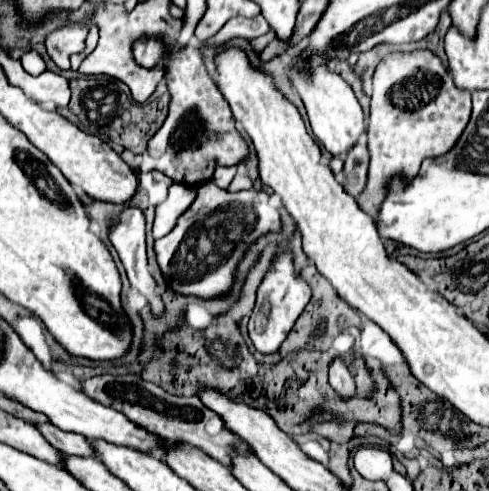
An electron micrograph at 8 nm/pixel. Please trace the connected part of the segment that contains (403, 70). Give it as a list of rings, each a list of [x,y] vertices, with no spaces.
[[[432,50],[392,52],[382,58],[376,66],[370,94],[370,170],[368,186],[358,200],[360,208],[376,216],[382,196],[386,194],[386,184],[394,174],[402,172],[414,178],[426,156],[446,154],[464,132],[470,120],[470,108],[470,92],[454,86],[452,76]]]

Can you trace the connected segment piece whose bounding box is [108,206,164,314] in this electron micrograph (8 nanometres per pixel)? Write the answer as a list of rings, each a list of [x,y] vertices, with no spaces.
[[[128,206],[120,212],[118,222],[108,228],[108,238],[116,248],[126,272],[128,280],[134,288],[138,288],[152,306],[154,314],[162,314],[164,306],[160,296],[156,296],[156,282],[148,274],[146,264],[146,218],[144,212],[136,206]]]

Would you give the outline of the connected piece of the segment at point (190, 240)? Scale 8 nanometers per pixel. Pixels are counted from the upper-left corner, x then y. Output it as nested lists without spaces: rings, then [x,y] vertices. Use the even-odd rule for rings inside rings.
[[[206,182],[198,188],[194,204],[180,216],[176,228],[156,240],[156,258],[174,292],[208,300],[230,290],[238,260],[244,256],[248,244],[264,232],[280,232],[280,214],[266,192],[242,190],[232,194],[218,188],[214,182]],[[214,244],[222,246],[222,254],[216,252],[214,256]]]

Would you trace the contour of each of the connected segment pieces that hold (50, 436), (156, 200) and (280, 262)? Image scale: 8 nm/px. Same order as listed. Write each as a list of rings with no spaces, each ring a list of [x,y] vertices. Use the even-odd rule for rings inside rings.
[[[34,422],[34,426],[38,428],[38,432],[52,444],[56,446],[56,450],[64,452],[64,454],[78,454],[78,456],[94,456],[94,450],[90,446],[90,442],[80,436],[80,434],[74,434],[74,432],[64,432],[64,430],[58,430],[54,424],[50,422],[44,422],[44,424],[38,424]]]
[[[152,172],[152,174],[154,174],[154,180],[162,182],[162,186],[156,186],[157,188],[151,188],[147,192],[149,202],[152,205],[157,206],[160,202],[163,202],[167,198],[169,188],[172,184],[170,184],[170,178],[162,176],[160,172]]]
[[[282,252],[272,260],[272,266],[268,268],[266,276],[262,278],[258,290],[256,290],[256,304],[248,322],[248,334],[262,354],[272,354],[280,348],[284,338],[288,336],[292,324],[300,316],[300,312],[306,308],[306,304],[312,298],[310,286],[304,282],[300,274],[294,270],[294,256],[290,252]]]

